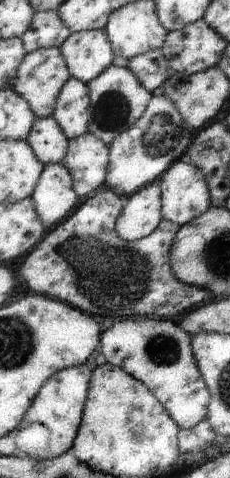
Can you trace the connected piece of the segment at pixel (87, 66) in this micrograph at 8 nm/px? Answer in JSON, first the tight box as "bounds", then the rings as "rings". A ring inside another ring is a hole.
{"bounds":[59,29,115,85],"rings":[[[104,29],[72,33],[59,49],[70,77],[86,85],[110,68],[115,58]]]}

